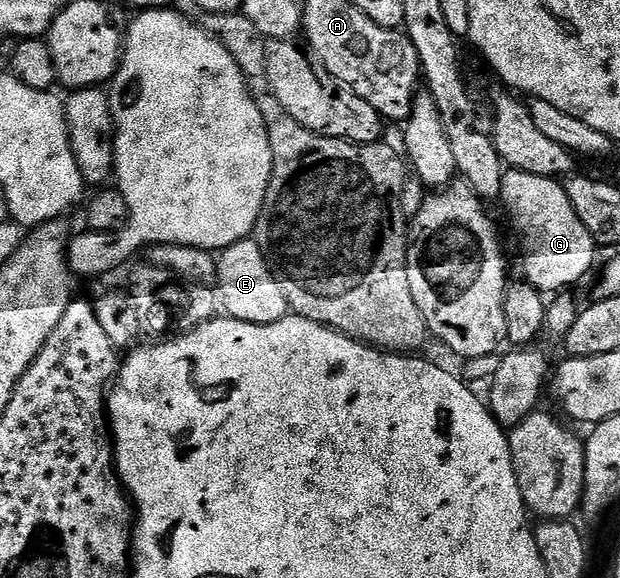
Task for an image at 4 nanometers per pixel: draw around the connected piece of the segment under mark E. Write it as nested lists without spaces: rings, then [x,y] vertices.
[[[256,238],[240,239],[235,245],[231,245],[220,252],[216,256],[216,260],[217,279],[215,287],[221,290],[221,301],[219,300],[219,303],[221,307],[222,305],[225,306],[226,311],[224,312],[230,318],[253,324],[274,324],[275,321],[283,320],[290,314],[289,299],[285,296],[284,289],[281,288],[282,280],[278,278],[269,260],[265,258]]]

